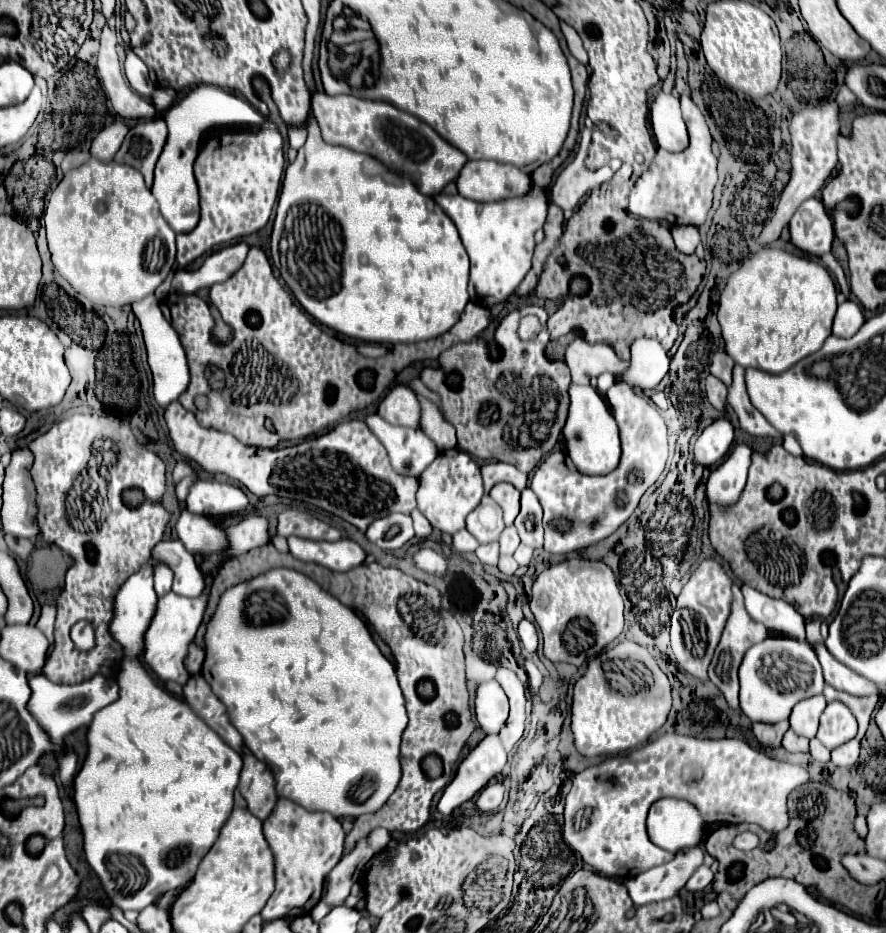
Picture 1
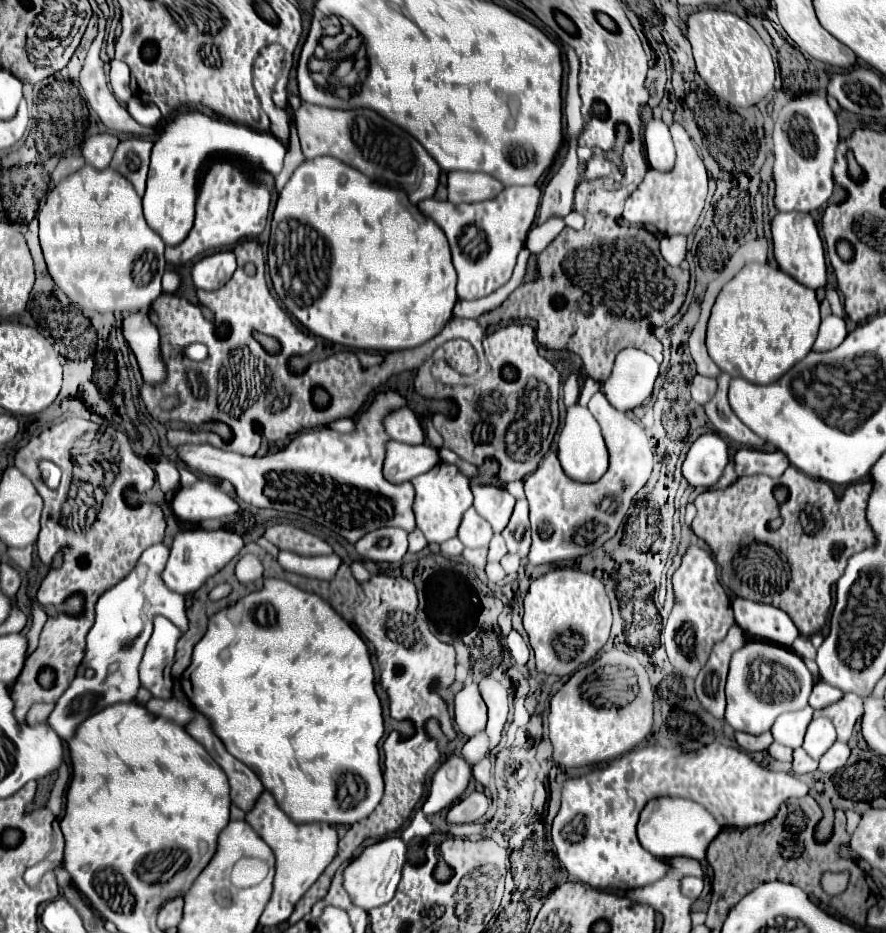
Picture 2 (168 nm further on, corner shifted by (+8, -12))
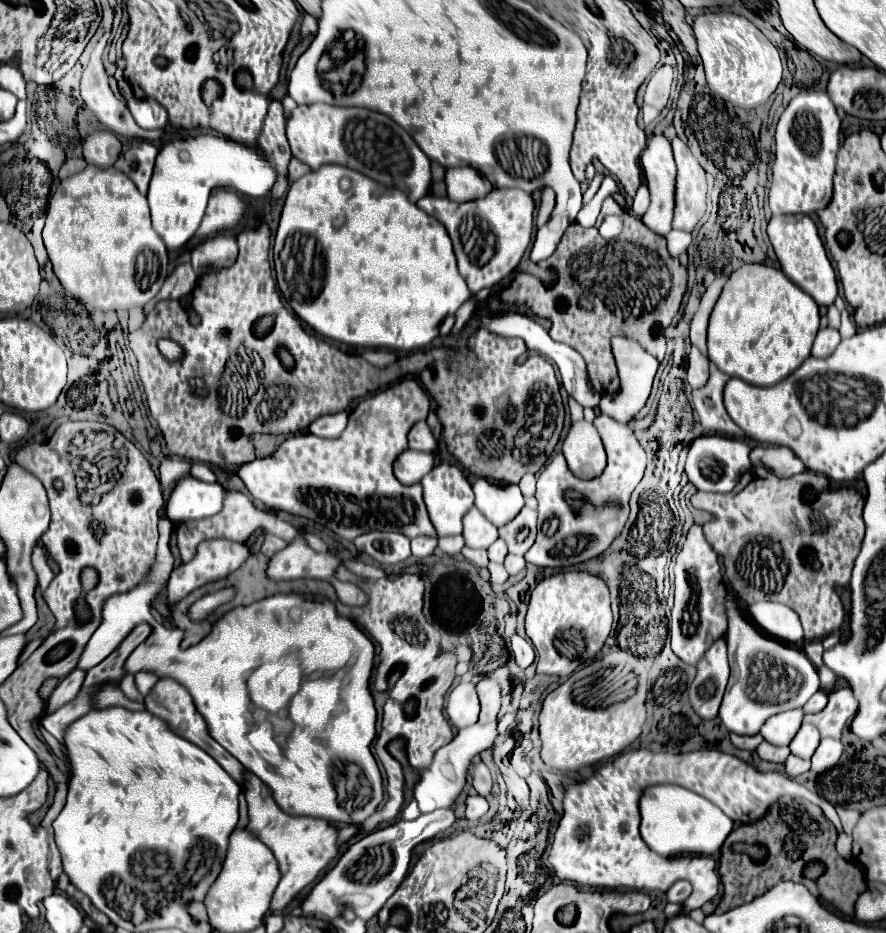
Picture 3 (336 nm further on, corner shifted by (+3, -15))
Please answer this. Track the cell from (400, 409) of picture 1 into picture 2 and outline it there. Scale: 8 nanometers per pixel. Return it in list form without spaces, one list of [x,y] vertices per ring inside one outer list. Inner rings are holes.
[[[400,407],[400,409],[390,411],[382,423],[384,423],[386,433],[394,441],[410,443],[410,445],[424,443],[424,431],[422,431],[416,415],[410,411],[410,407]]]

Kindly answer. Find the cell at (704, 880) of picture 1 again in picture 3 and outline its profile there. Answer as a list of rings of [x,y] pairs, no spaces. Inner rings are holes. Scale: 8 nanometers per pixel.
[[[677,880],[677,882],[667,890],[667,900],[681,904],[689,894],[691,894],[691,884],[689,884],[687,880]]]

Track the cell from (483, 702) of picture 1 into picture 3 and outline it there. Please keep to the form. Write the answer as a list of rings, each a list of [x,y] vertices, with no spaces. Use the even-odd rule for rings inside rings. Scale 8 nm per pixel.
[[[459,682],[447,696],[447,716],[455,728],[465,728],[479,718],[479,698],[473,682]]]

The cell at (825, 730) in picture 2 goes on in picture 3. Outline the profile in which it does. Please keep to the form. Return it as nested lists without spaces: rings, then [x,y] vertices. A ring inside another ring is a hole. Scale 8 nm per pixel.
[[[803,724],[799,728],[799,732],[793,736],[789,750],[791,750],[791,754],[795,754],[799,758],[809,760],[815,752],[817,744],[819,744],[819,730],[813,724]]]

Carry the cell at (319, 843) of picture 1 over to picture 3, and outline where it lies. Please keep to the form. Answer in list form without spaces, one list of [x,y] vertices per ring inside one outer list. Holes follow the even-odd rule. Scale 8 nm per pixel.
[[[251,772],[243,774],[243,794],[249,806],[247,830],[253,832],[263,844],[267,844],[279,862],[281,882],[275,890],[271,912],[281,912],[303,888],[315,882],[315,878],[339,856],[337,846],[335,846],[337,828],[327,820],[319,820],[311,816],[291,816],[283,812],[275,804],[271,790]]]

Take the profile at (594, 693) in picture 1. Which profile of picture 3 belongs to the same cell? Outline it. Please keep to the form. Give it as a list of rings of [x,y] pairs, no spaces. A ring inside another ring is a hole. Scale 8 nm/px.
[[[593,664],[573,672],[567,682],[547,694],[539,712],[539,738],[541,738],[541,760],[561,772],[581,770],[585,766],[593,766],[601,760],[613,758],[623,748],[627,748],[639,734],[645,722],[645,694],[649,690],[649,680],[641,680],[635,694],[623,702],[611,704],[607,708],[593,708],[583,704],[583,700],[575,698],[575,684],[589,674]],[[567,758],[567,760],[563,760]]]

